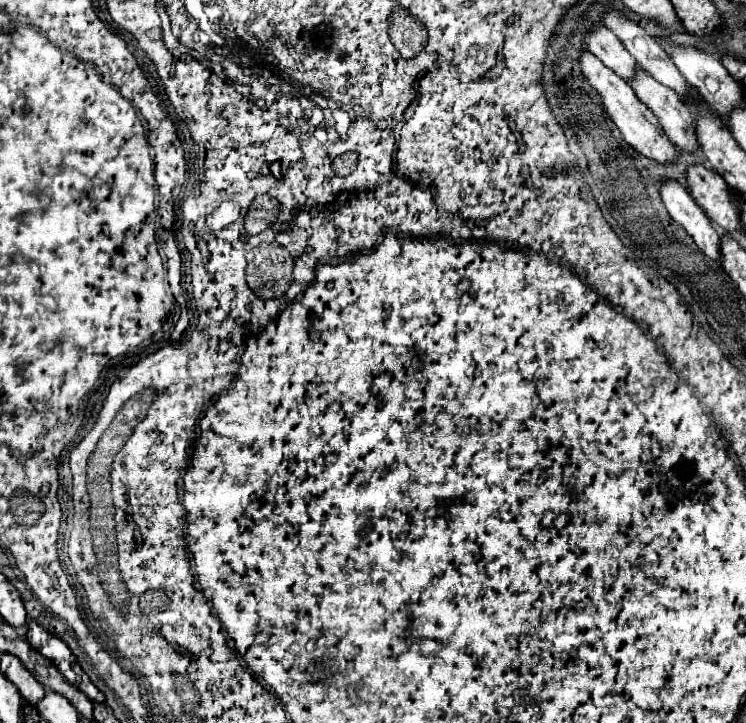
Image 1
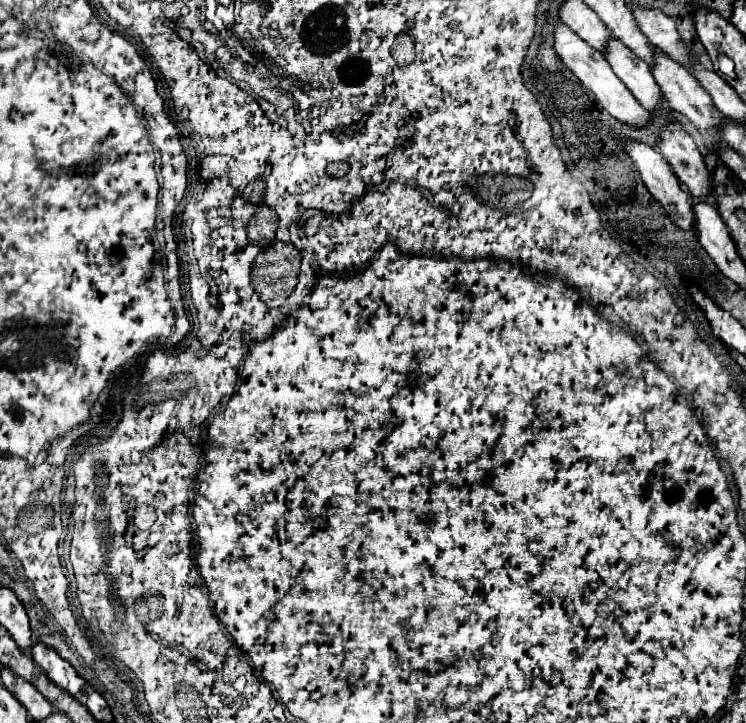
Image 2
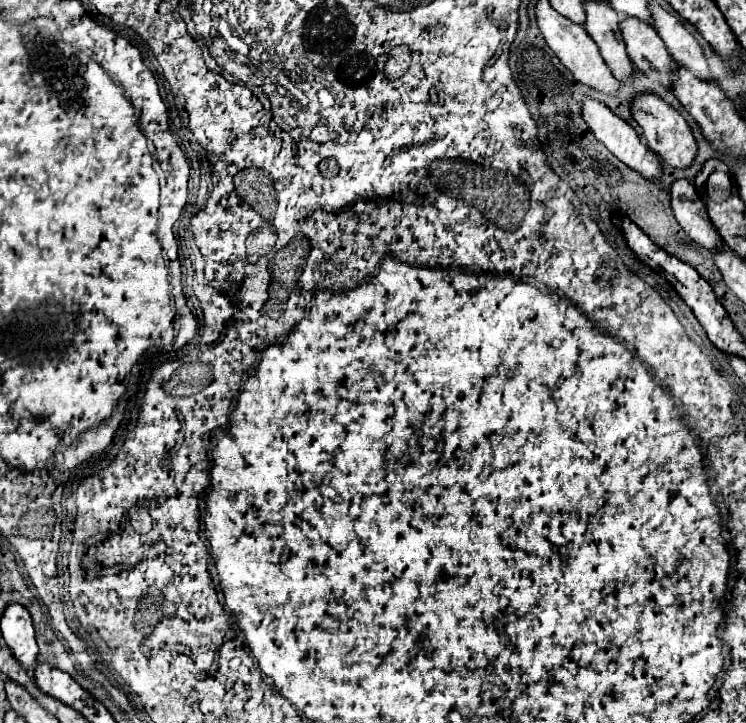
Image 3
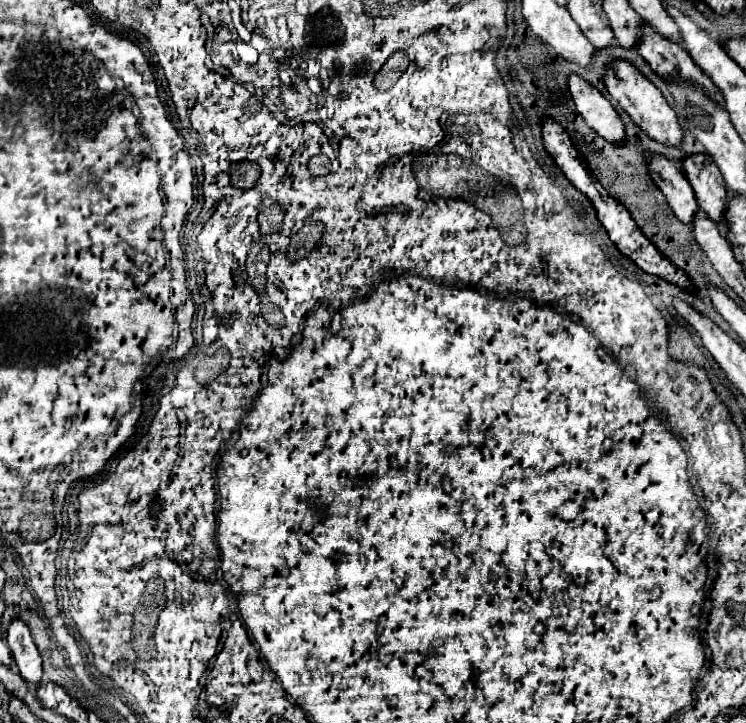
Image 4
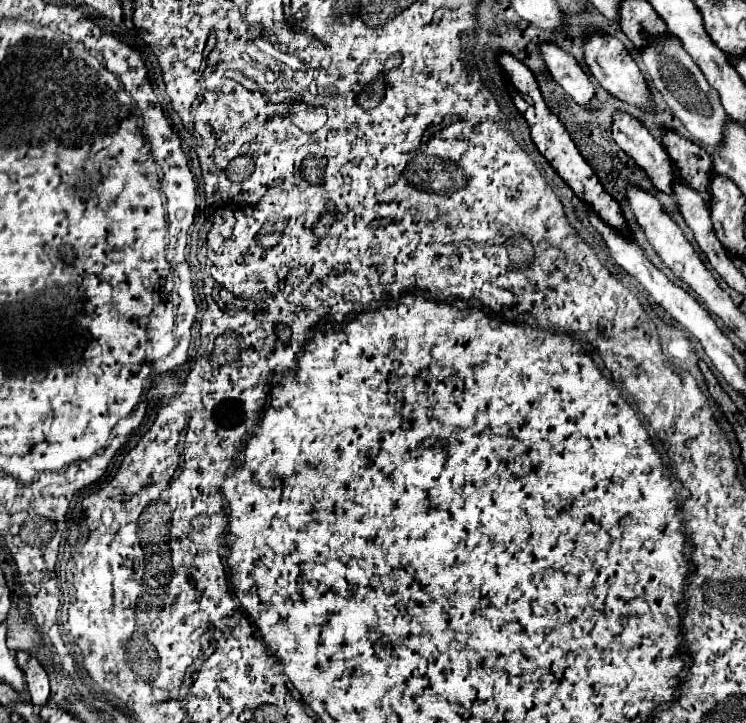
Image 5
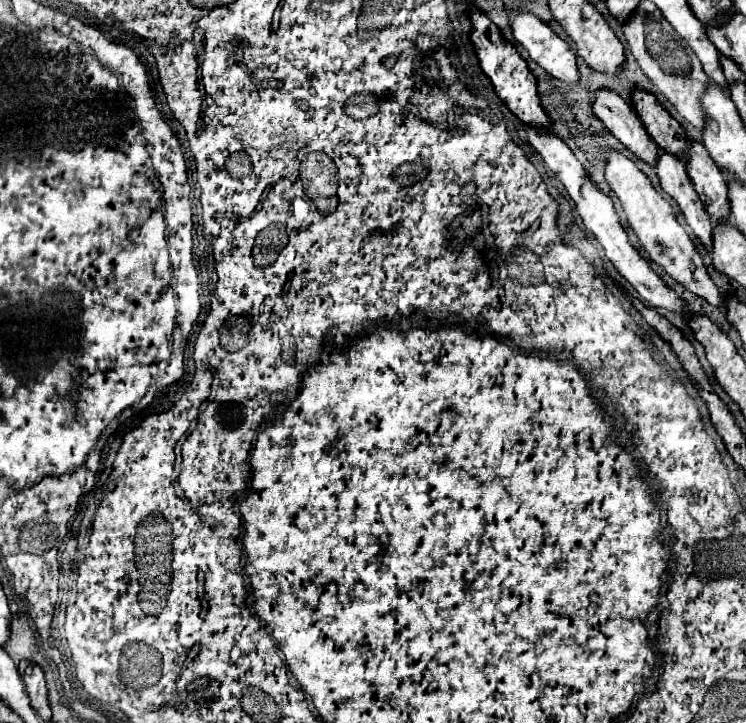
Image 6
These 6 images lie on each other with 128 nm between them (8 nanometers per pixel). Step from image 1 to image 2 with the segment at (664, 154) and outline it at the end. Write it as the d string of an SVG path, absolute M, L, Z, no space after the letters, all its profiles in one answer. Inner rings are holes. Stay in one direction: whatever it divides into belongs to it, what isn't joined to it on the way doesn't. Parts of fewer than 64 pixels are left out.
M558 22L554 26L554 50L558 54L558 58L566 64L568 70L572 70L572 74L588 88L594 92L596 100L602 104L602 108L612 114L614 118L626 122L626 124L632 124L632 126L644 126L648 120L650 120L650 114L648 110L644 110L638 100L628 92L628 88L616 78L616 74L612 72L610 64L604 60L604 56L600 52L596 52L588 42L580 40L576 36L576 32L568 30L566 24Z

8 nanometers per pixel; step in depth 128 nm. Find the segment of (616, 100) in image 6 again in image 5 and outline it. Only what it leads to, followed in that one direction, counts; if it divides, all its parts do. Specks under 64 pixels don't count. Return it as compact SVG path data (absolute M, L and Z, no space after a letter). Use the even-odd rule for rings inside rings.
M624 112L612 116L612 136L616 144L650 176L652 184L672 194L670 184L674 180L674 166L664 146L646 130L646 126Z

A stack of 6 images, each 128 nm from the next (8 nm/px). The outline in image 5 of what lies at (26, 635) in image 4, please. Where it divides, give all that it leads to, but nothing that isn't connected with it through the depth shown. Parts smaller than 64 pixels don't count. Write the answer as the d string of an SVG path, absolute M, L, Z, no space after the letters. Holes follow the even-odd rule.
M18 652L16 660L18 660L20 670L26 676L26 684L28 684L28 692L30 692L32 704L46 706L48 704L48 696L50 696L46 670L42 668L42 664L34 656L30 656L26 652Z

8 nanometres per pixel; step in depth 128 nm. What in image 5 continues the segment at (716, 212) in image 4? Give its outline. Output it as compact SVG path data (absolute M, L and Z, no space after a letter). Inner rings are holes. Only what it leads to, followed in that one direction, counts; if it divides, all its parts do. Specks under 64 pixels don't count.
M664 128L662 144L668 156L674 160L678 174L698 192L708 190L708 182L712 178L712 158L698 144L680 136L676 130Z

